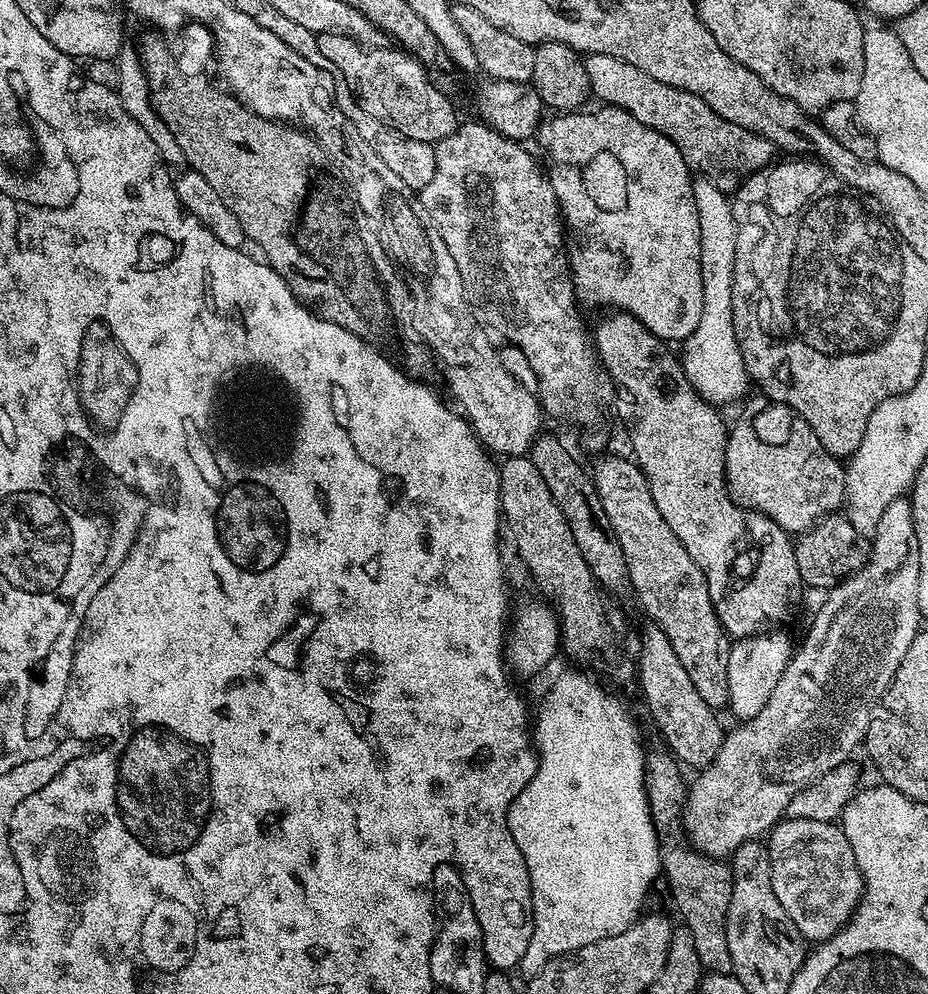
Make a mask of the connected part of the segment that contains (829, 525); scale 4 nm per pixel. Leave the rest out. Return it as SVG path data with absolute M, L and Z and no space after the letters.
M833 514L826 516L812 525L806 532L799 533L796 545L796 561L798 562L798 574L805 585L812 588L824 588L831 590L845 580L853 576L868 560L870 544L865 537L854 530L847 515Z

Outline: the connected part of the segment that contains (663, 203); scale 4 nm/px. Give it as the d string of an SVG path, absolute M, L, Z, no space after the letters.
M607 106L597 107L597 112L577 110L563 114L552 114L549 118L541 119L540 127L536 130L535 139L540 140L540 148L548 159L546 175L552 183L554 194L560 203L560 215L566 229L566 251L568 266L572 273L572 284L576 287L576 299L584 304L609 304L612 310L629 312L646 330L650 330L657 338L665 342L683 342L698 326L698 318L702 318L702 262L700 261L700 235L698 234L698 210L694 206L693 173L690 171L684 155L662 134L650 130L638 118L626 114L621 108Z

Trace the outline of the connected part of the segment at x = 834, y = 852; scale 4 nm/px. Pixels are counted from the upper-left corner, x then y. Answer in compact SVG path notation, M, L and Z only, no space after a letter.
M788 816L781 819L769 832L766 847L770 854L774 894L777 895L778 902L785 907L794 926L803 934L805 941L828 940L836 932L840 932L851 920L864 892L864 879L858 870L854 850L846 839L844 829L834 822L817 822L813 819L794 819Z

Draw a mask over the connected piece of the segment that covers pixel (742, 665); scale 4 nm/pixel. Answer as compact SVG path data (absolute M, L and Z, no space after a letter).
M761 630L754 636L737 639L728 649L728 708L743 722L754 718L766 702L770 702L770 694L774 694L774 686L778 686L778 678L782 678L782 670L790 662L794 651L794 640L780 630Z

